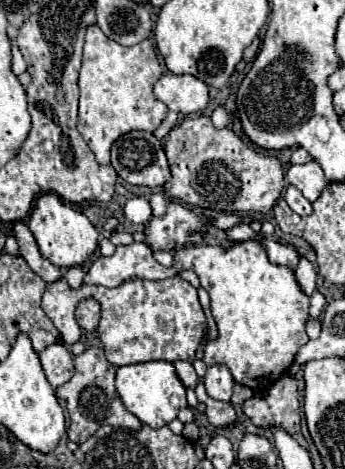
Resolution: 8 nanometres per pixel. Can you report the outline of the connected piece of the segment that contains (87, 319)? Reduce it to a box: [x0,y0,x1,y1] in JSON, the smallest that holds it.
[76,298,100,332]

